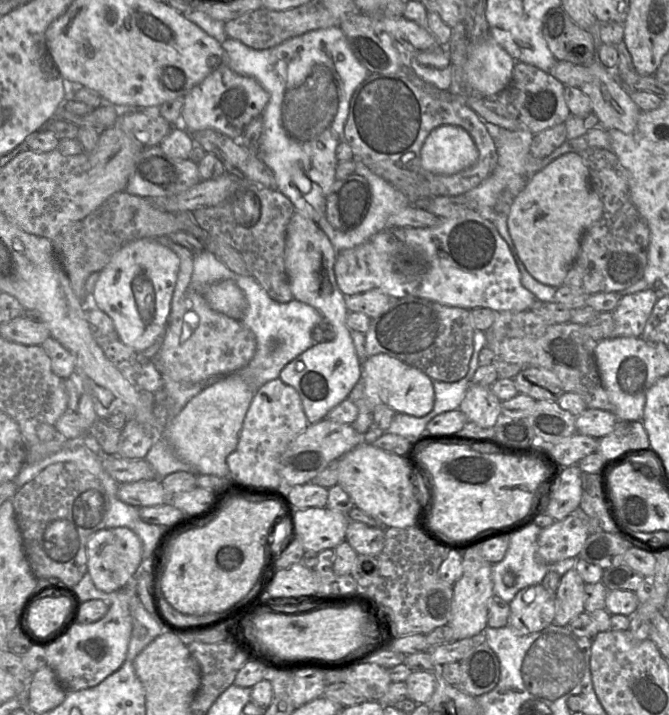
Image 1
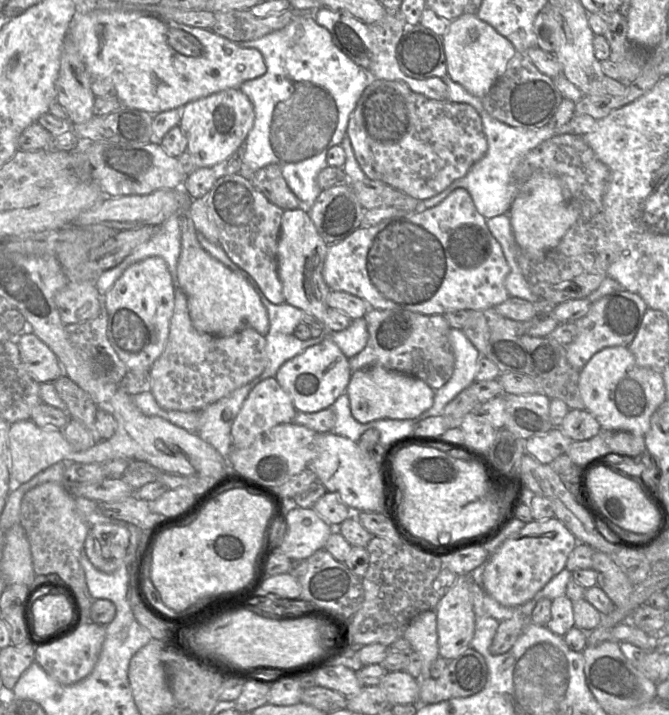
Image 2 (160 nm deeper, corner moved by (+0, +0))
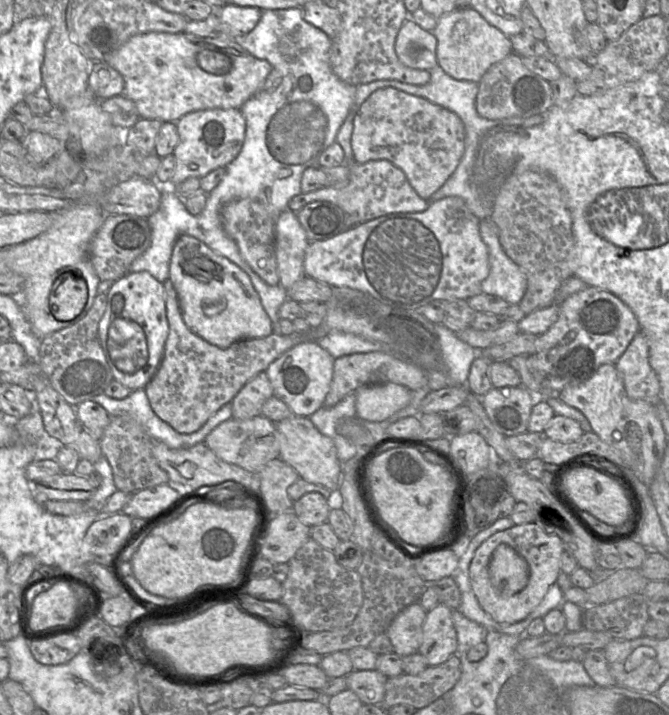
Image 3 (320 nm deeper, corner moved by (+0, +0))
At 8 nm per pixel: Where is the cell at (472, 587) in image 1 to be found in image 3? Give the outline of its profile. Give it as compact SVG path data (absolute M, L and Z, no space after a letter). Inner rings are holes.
M442 603L427 612L418 652L425 656L429 666L440 665L457 652L457 633L452 613L453 610Z

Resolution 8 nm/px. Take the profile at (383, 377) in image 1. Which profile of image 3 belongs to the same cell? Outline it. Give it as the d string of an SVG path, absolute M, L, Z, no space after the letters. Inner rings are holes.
M395 383L364 385L355 394L357 416L371 422L386 420L412 400L412 391Z

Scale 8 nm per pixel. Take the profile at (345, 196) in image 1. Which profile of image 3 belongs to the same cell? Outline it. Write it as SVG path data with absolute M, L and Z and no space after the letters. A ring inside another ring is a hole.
M315 201L297 211L296 216L311 242L326 240L342 233L347 215L333 203Z

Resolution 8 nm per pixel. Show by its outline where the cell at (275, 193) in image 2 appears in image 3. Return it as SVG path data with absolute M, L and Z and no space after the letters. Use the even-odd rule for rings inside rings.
M373 160L373 161L369 161L363 164L360 163L356 163L356 162L352 162L352 163L344 163L346 165L349 165L349 181L346 185L342 186L342 187L322 187L316 191L312 191L309 193L301 193L298 194L296 196L294 196L288 203L288 209L290 209L293 212L297 212L299 210L301 210L304 206L306 206L309 203L315 202L315 201L327 201L330 203L335 204L336 206L338 206L346 215L350 215L353 217L356 217L360 223L364 223L373 219L376 219L378 217L381 216L385 216L391 213L413 213L413 212L423 212L425 211L428 206L429 206L429 201L421 198L417 192L412 188L412 186L410 185L409 181L407 180L405 174L403 173L403 171L401 169L399 169L398 167L396 167L395 165L393 165L391 162L387 161L387 160Z

